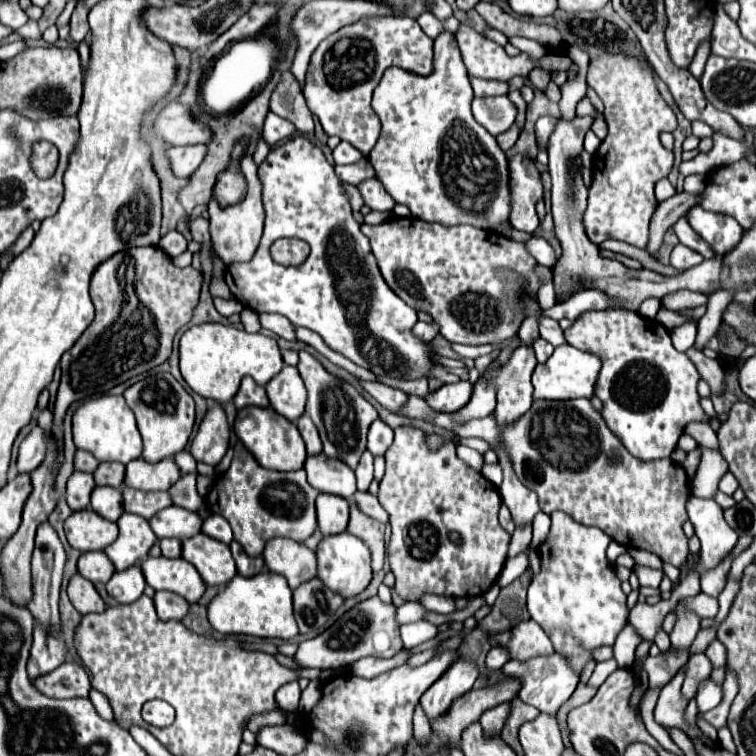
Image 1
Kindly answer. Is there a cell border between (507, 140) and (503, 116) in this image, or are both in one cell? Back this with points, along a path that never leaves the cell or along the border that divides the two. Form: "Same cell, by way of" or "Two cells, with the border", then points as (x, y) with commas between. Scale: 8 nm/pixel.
Two cells, with the border (496, 138), (505, 133), (505, 131), (508, 131), (514, 124)

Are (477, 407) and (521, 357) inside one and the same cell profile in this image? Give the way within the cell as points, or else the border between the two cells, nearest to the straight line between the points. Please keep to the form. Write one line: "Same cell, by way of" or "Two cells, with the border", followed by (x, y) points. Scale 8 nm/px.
Two cells, with the border (485, 374), (486, 380), (495, 388), (496, 391), (497, 406), (495, 407), (494, 413)

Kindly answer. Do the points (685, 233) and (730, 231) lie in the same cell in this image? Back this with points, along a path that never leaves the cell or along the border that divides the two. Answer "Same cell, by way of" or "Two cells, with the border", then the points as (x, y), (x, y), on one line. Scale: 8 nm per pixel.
Two cells, with the border (686, 216), (689, 220), (689, 225), (699, 234), (701, 239), (704, 239), (711, 246), (716, 256)

